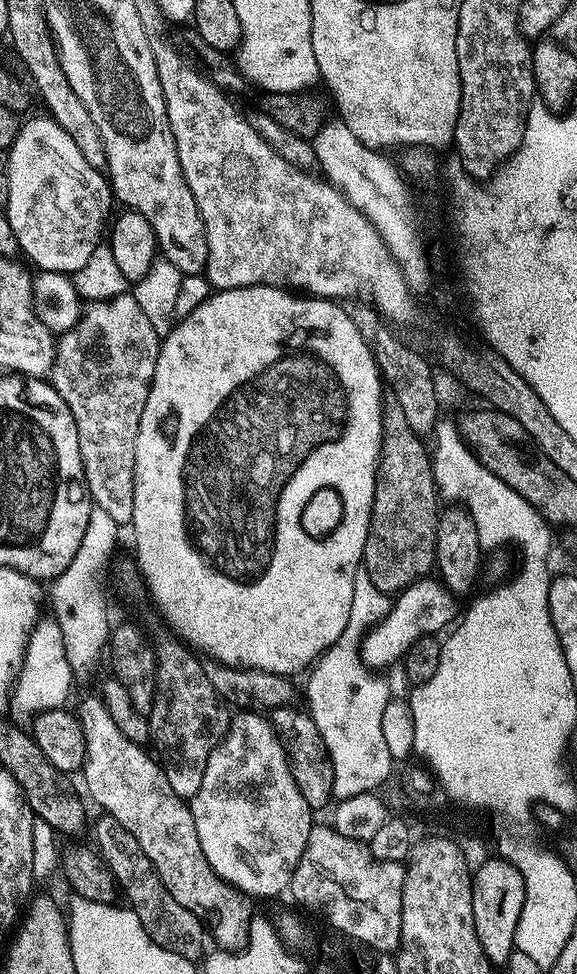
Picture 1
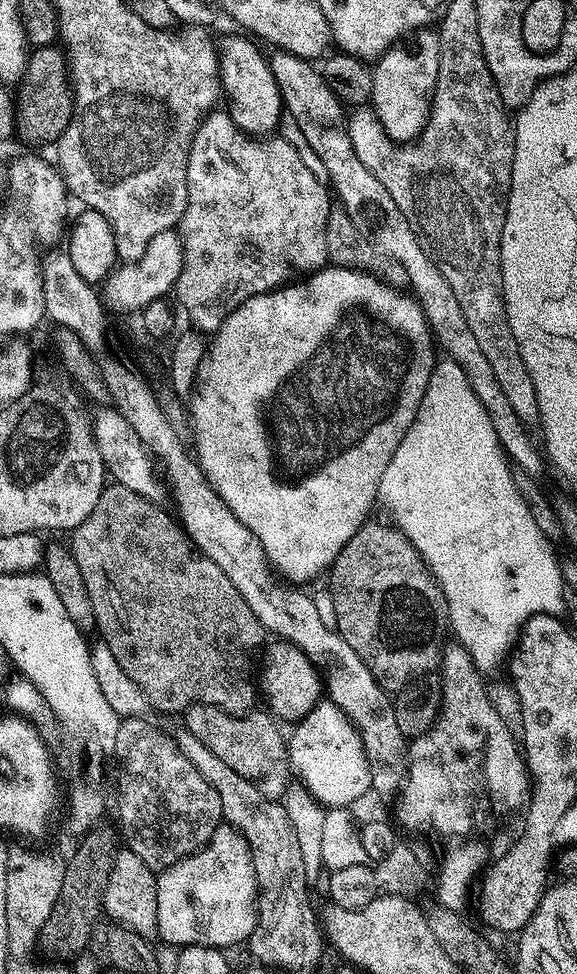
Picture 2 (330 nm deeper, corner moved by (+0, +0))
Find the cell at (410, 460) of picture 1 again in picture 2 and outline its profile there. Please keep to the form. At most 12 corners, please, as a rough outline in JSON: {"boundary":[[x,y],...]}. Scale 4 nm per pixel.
{"boundary":[[365,522],[327,573],[336,631],[395,694],[439,669],[448,600]]}

